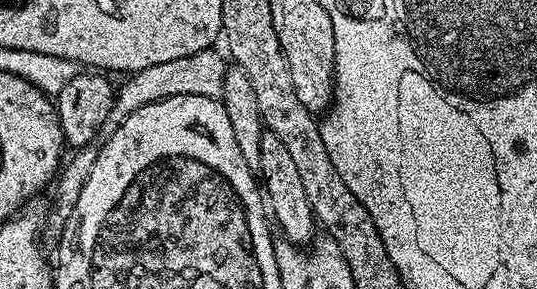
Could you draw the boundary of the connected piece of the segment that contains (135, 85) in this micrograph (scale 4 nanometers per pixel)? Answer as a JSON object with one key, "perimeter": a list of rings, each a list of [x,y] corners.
{"perimeter":[[[210,48],[195,52],[195,56],[183,56],[179,60],[167,60],[163,64],[151,64],[151,68],[143,68],[128,75],[122,81],[125,83],[116,87],[111,114],[101,125],[100,137],[109,138],[120,128],[123,120],[131,116],[131,112],[139,112],[139,108],[147,108],[147,104],[155,104],[171,96],[207,96],[220,99],[227,69],[226,55],[222,51],[221,54],[217,48]]]}

